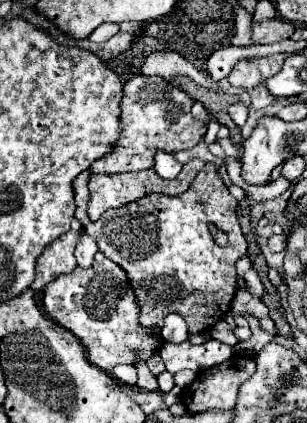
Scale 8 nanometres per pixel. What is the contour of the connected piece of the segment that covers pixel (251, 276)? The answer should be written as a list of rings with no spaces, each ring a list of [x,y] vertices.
[[[250,268],[250,270],[244,274],[244,278],[246,278],[246,284],[248,284],[248,288],[250,288],[250,292],[252,292],[254,296],[262,296],[262,294],[264,294],[264,286],[262,286],[262,282],[260,282],[260,278],[258,278],[258,272],[256,272],[254,268]]]

